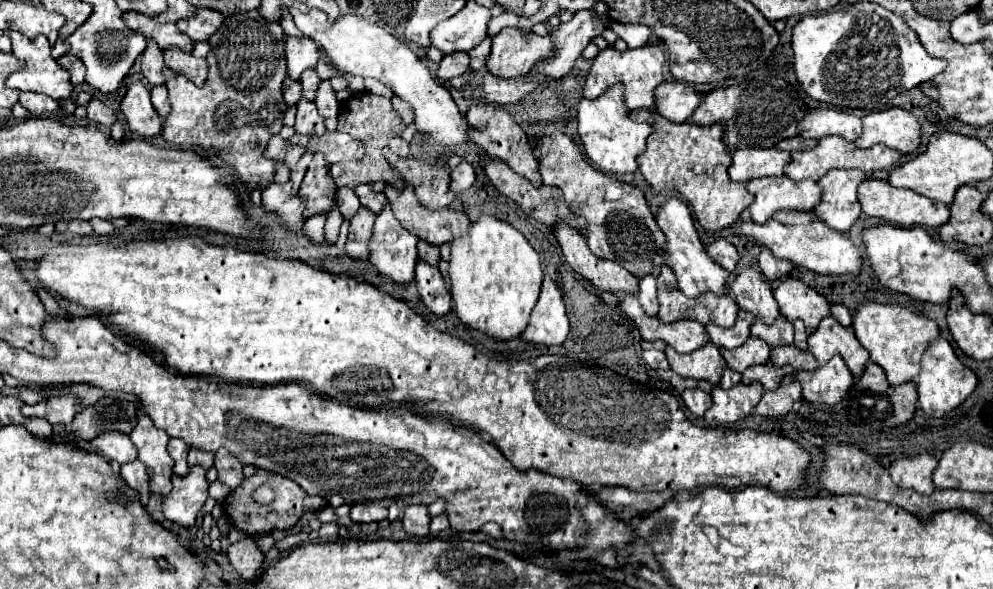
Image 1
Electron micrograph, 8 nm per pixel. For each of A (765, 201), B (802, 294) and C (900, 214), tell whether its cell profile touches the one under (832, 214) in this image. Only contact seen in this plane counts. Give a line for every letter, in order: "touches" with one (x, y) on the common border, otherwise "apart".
A: touches (820, 195)
B: apart
C: touches (857, 196)

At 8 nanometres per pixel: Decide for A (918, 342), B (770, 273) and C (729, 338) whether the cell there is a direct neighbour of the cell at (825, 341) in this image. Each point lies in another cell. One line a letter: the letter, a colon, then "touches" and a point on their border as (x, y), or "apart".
A: touches (860, 342)
B: apart
C: apart

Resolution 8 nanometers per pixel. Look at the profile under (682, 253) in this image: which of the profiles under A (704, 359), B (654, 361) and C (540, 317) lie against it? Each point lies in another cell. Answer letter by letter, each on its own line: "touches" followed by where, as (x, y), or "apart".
A: apart
B: apart
C: apart

